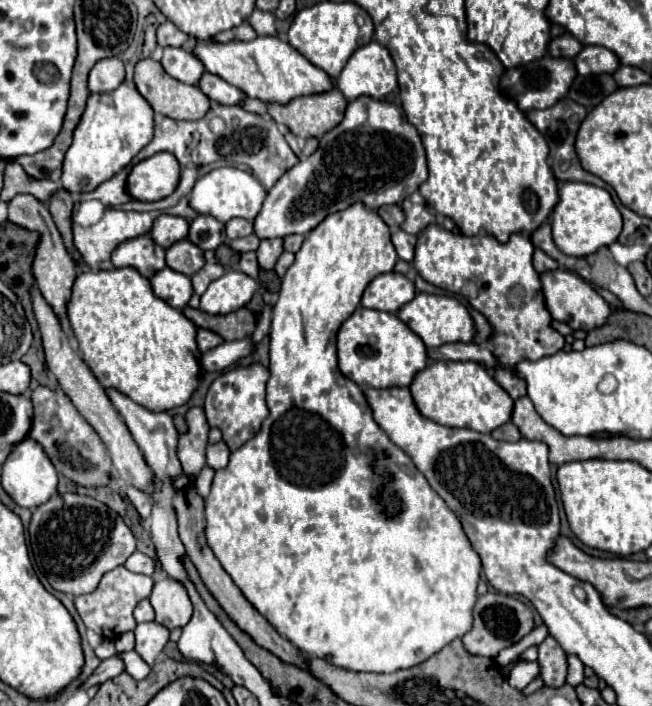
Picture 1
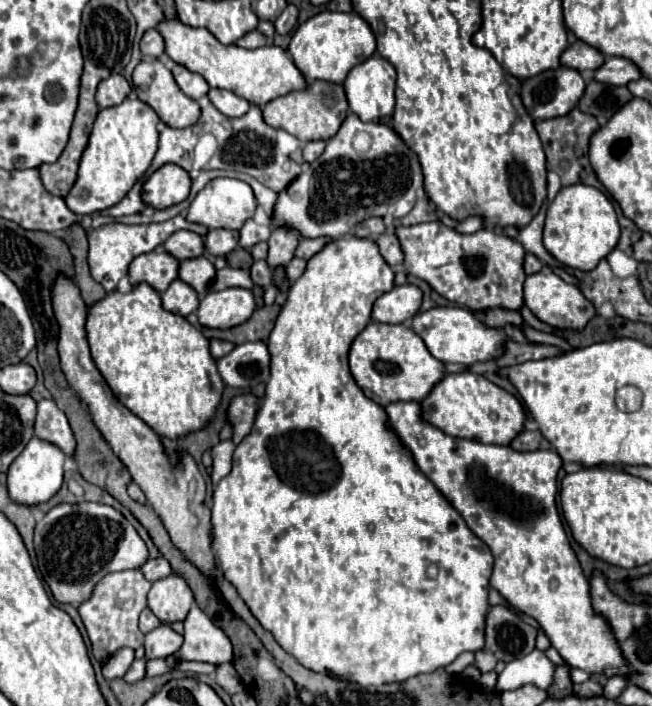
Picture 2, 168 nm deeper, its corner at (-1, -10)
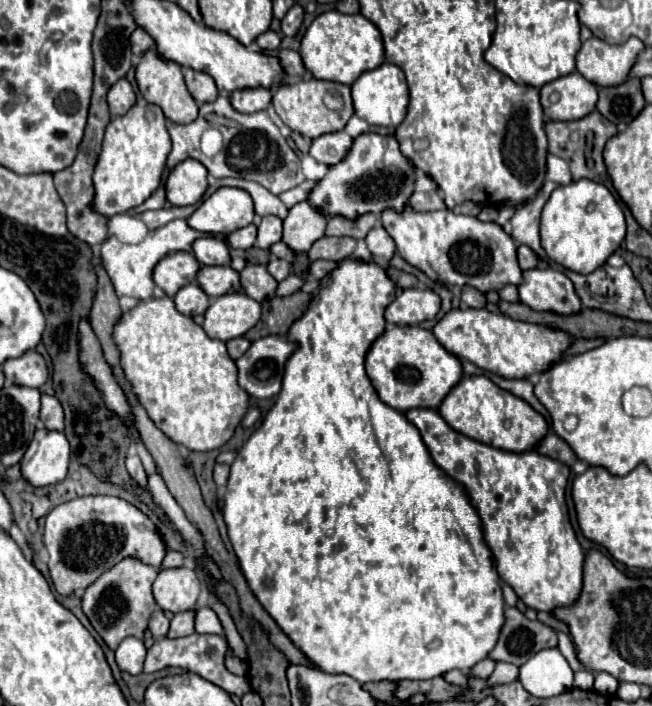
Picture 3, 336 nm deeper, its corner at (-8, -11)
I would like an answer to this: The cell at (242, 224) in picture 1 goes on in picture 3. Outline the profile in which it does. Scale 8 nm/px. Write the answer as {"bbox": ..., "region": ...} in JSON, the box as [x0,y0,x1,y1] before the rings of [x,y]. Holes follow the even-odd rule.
{"bbox":[256,216,282,248],"region":[[[264,216],[258,222],[258,240],[256,246],[270,248],[282,240],[282,220],[278,216]]]}

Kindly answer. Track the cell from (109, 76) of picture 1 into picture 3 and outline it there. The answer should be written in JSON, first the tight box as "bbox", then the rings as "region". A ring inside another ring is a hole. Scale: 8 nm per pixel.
{"bbox":[108,78,136,116],"region":[[[126,78],[118,80],[108,92],[108,106],[112,116],[124,116],[136,104],[136,94]]]}

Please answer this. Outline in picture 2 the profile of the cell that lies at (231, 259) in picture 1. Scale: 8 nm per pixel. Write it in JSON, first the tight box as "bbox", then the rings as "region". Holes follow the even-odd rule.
{"bbox":[227,247,253,269],"region":[[[241,247],[233,249],[233,251],[227,255],[227,265],[229,265],[229,267],[235,267],[235,269],[249,269],[251,263],[253,263],[253,259],[251,259],[249,251],[247,251],[247,249],[241,249]]]}

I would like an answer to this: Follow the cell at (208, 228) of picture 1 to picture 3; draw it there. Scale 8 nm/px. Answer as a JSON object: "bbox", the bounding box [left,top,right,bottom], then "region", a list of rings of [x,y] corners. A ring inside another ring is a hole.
{"bbox":[228,224,256,250],"region":[[[248,224],[244,228],[234,230],[228,236],[228,244],[232,250],[248,250],[256,242],[256,224]]]}

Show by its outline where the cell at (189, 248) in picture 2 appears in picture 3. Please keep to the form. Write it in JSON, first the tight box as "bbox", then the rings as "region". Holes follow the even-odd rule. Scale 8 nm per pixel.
{"bbox":[192,236,232,266],"region":[[[214,236],[196,240],[192,250],[194,250],[198,262],[204,266],[228,266],[232,260],[228,244],[224,240],[214,238]]]}

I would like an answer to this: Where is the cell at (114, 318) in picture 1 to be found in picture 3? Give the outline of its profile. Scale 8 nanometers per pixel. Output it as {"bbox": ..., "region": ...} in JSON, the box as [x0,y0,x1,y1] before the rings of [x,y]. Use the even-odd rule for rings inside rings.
{"bbox":[114,296,248,452],"region":[[[164,296],[148,302],[138,302],[114,328],[114,340],[120,348],[120,364],[126,372],[132,390],[146,408],[152,422],[176,444],[194,452],[210,452],[224,446],[236,432],[248,412],[248,392],[238,386],[236,362],[228,356],[226,344],[210,338],[190,316],[176,310],[174,300]]]}

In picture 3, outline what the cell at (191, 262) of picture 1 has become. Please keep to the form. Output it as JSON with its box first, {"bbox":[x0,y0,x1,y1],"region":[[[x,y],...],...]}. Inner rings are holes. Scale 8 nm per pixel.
{"bbox":[198,266,242,298],"region":[[[202,266],[198,274],[198,284],[210,298],[242,292],[240,272],[230,266]]]}

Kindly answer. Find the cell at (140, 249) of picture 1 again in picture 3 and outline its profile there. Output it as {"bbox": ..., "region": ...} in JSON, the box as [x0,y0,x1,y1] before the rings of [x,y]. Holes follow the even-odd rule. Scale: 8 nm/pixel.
{"bbox":[154,252,200,298],"region":[[[174,252],[158,262],[154,268],[154,282],[170,298],[184,286],[196,282],[200,262],[192,252]]]}

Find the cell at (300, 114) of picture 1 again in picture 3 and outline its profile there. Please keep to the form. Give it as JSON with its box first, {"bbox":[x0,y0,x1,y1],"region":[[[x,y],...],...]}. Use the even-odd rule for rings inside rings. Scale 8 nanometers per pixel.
{"bbox":[272,78,354,140],"region":[[[316,78],[300,80],[296,84],[282,84],[272,96],[272,104],[286,126],[312,140],[328,132],[344,130],[348,118],[354,114],[350,86]]]}

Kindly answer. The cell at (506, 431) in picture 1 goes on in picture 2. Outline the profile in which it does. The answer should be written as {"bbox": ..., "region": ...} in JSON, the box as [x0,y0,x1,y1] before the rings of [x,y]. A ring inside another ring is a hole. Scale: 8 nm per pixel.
{"bbox":[511,431,543,451],"region":[[[521,431],[513,441],[511,441],[511,449],[515,451],[535,451],[541,445],[543,435],[539,431]]]}

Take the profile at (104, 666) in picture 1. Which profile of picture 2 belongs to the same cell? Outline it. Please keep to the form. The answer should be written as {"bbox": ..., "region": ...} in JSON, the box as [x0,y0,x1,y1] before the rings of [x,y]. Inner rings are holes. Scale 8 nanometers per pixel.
{"bbox":[125,657,145,683],"region":[[[145,657],[143,659],[139,659],[139,661],[133,661],[131,663],[131,667],[129,667],[129,671],[125,673],[125,683],[137,683],[137,681],[141,681],[143,677],[145,677]]]}

